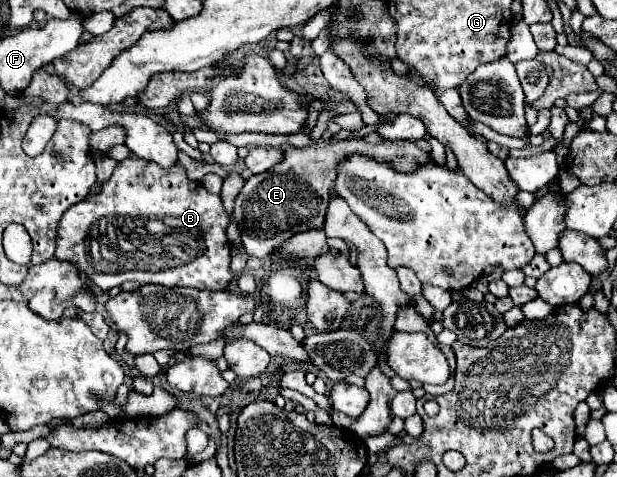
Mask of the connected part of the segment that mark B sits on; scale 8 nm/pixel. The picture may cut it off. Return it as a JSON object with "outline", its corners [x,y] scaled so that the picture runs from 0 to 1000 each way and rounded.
{"outline":[[[206,331],[206,335],[193,340],[183,369],[173,382],[167,382],[160,407],[115,432],[115,440],[109,440],[99,453],[96,474],[92,474],[92,528],[89,528],[89,541],[99,545],[99,549],[122,553],[128,562],[128,570],[135,570],[164,608],[177,608],[177,604],[193,600],[193,595],[199,595],[206,587],[222,591],[222,595],[264,595],[264,600],[274,600],[274,604],[277,600],[310,600],[310,604],[319,604],[319,608],[368,608],[371,595],[384,583],[371,562],[371,553],[374,553],[374,512],[371,512],[368,491],[365,491],[368,470],[371,470],[371,453],[368,453],[368,444],[361,436],[358,415],[348,411],[348,407],[339,407],[326,382],[310,382],[297,365],[297,348],[280,344],[277,352],[261,352],[258,344],[238,340],[232,331]]]}

